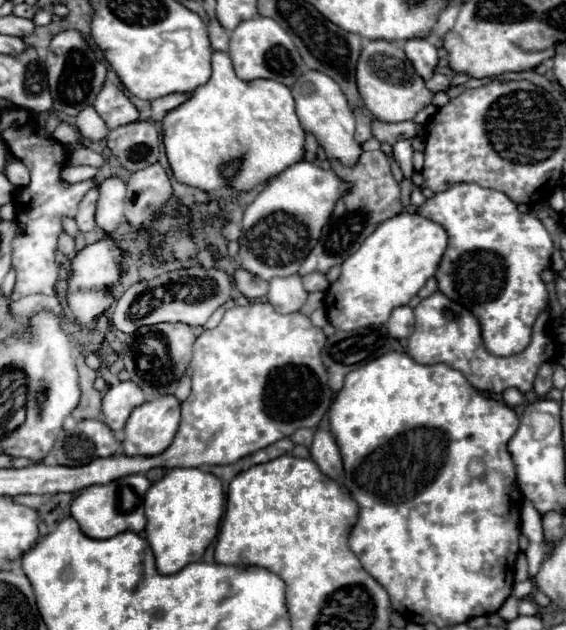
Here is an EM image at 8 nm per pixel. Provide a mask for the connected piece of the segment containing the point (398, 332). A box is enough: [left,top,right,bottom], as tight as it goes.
[386,305,414,339]

